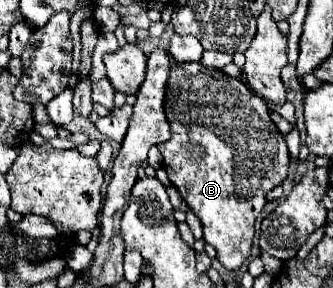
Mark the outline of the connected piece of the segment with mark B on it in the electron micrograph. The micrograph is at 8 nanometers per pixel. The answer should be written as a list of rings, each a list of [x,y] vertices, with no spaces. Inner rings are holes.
[[[174,62],[166,88],[166,114],[172,126],[168,142],[158,144],[164,160],[164,170],[170,182],[178,188],[186,204],[200,216],[204,226],[204,240],[216,248],[216,258],[230,272],[238,272],[246,258],[250,258],[254,240],[254,222],[266,204],[266,194],[280,186],[286,178],[290,154],[284,136],[270,118],[266,102],[252,94],[244,82],[230,78],[220,70],[208,70],[202,62]]]

